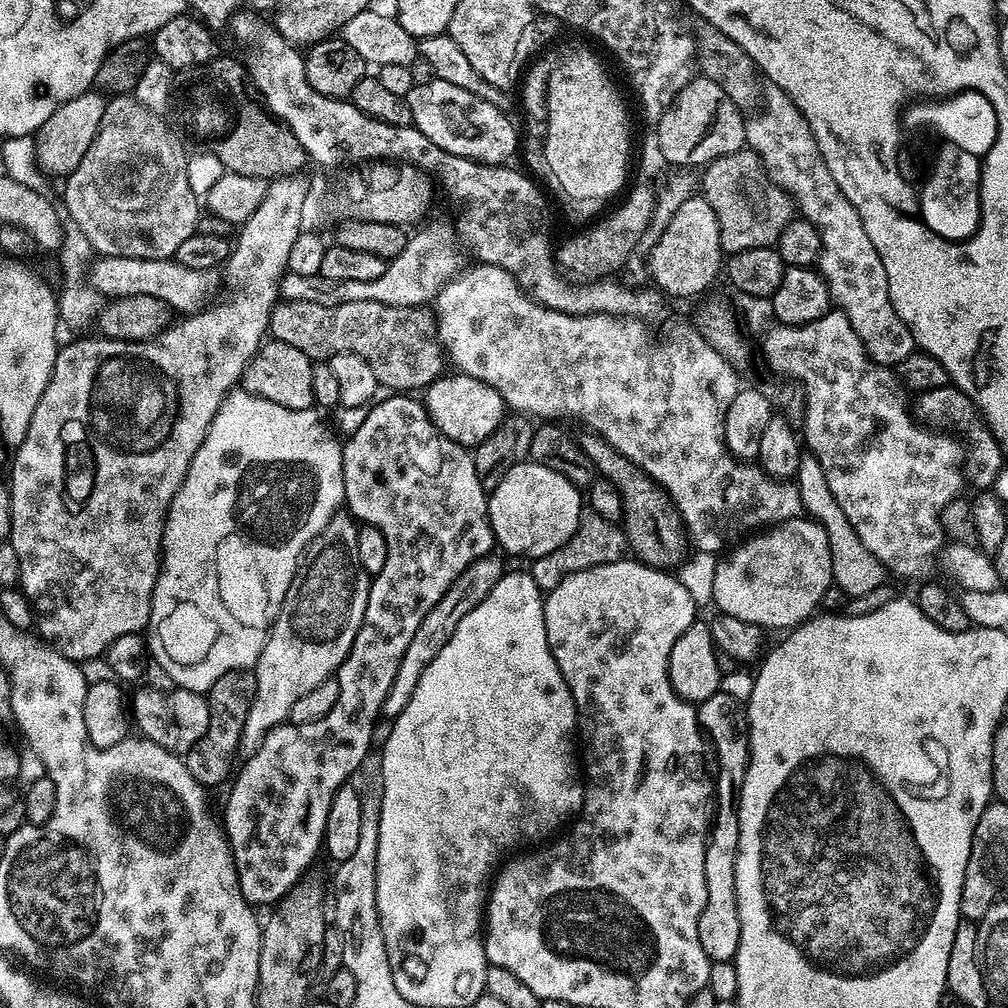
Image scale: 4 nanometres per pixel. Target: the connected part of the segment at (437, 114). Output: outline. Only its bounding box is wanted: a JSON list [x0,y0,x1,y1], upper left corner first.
[406,78,516,166]

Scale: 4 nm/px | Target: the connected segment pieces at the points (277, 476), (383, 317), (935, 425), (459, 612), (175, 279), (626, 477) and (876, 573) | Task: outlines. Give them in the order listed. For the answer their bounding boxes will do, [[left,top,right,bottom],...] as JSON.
[[146,390,344,694],[268,302,446,394],[914,386,1006,490],[384,554,506,718],[90,256,222,314],[578,430,690,570],[796,452,890,598]]

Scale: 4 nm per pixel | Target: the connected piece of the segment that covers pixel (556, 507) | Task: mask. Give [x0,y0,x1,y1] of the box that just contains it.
[488,462,581,561]

